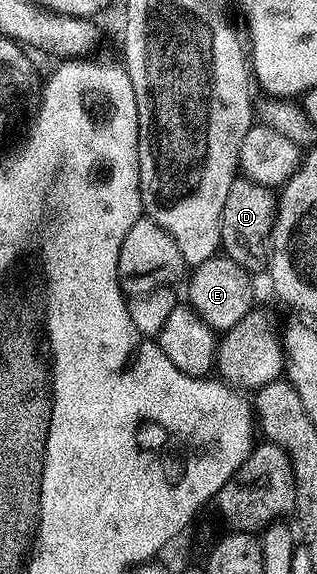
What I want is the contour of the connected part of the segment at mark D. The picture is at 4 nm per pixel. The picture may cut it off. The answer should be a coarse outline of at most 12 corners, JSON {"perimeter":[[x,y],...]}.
{"perimeter":[[244,177],[227,189],[221,251],[268,268],[278,196]]}

